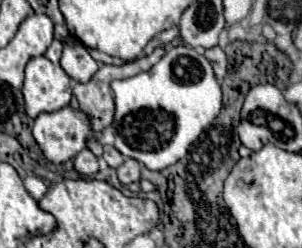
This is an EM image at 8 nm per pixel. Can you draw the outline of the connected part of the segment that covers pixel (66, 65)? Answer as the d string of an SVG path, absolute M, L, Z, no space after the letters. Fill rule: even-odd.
M74 37L64 41L64 51L62 51L62 59L60 59L62 69L80 83L86 83L96 71L98 71L98 63L96 59L88 53L88 49Z

